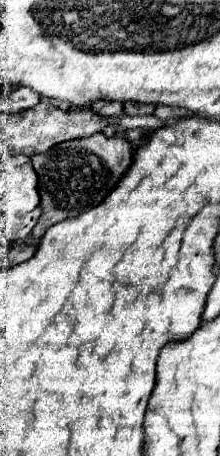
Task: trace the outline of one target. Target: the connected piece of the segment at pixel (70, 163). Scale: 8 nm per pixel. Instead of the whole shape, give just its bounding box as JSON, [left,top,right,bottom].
[32,132,132,238]

